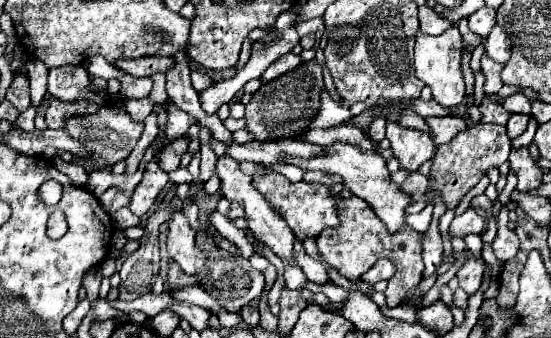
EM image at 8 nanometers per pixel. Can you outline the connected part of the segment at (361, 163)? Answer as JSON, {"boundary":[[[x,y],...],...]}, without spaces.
{"boundary":[[[336,141],[334,145],[326,147],[324,155],[318,155],[318,157],[312,157],[312,159],[292,159],[288,161],[304,171],[308,169],[318,169],[318,171],[324,171],[324,173],[334,173],[334,175],[340,175],[344,185],[352,191],[352,195],[364,199],[374,211],[376,215],[386,223],[388,231],[398,231],[402,225],[404,225],[404,209],[410,205],[410,195],[400,191],[398,185],[394,185],[390,181],[390,175],[388,175],[388,169],[386,169],[386,161],[374,153],[374,151],[362,151],[358,145],[350,145],[350,143],[340,143]]]}

